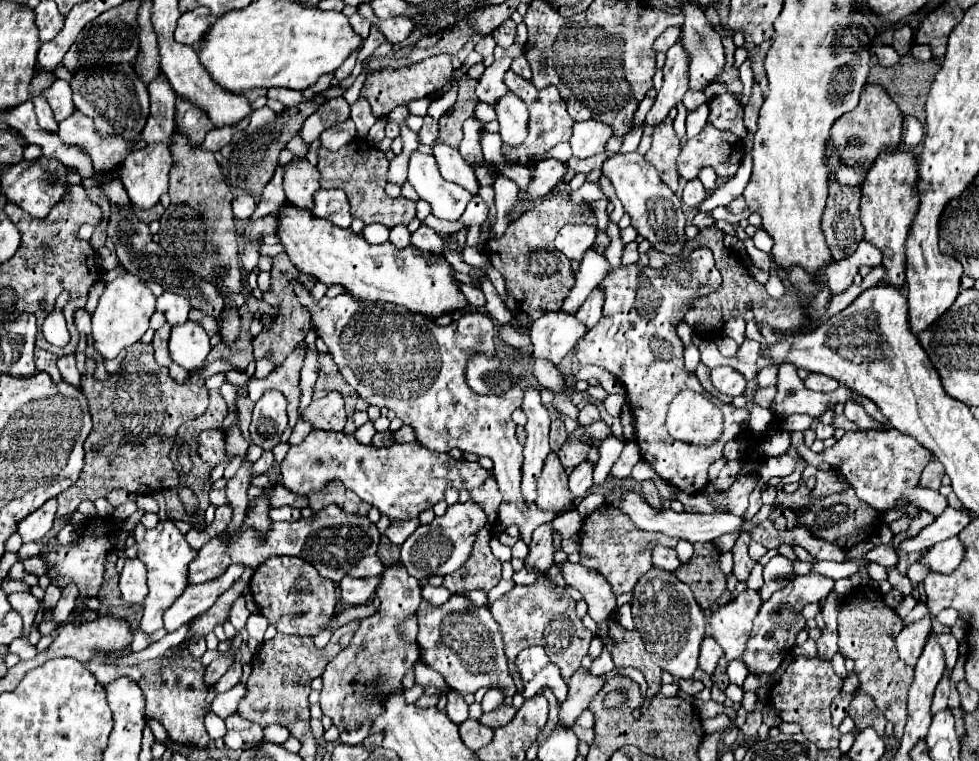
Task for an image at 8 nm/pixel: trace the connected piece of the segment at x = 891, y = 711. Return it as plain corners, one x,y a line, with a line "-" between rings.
858,587
852,591
840,607
838,615
838,645
840,653
854,661
854,671
860,679
860,689
870,693
876,701
876,707
884,713
888,721
894,723
894,735
900,743
900,733
906,721
906,699
908,689
914,677
914,669
904,665
896,653
896,635
904,629
904,621
900,615
890,609
878,589
874,587

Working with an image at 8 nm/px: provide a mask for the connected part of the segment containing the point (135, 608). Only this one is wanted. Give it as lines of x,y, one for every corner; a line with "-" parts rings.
104,581
100,593
100,611
98,615
116,615
116,617
128,617
130,625
136,629
140,625
140,617
142,617
142,605
128,605
122,597
120,597
120,589
118,589
118,581

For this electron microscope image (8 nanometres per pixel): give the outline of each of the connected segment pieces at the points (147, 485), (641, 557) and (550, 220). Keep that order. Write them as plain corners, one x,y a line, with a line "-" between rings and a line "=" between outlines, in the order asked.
134,343
128,347
128,355
118,373
114,373
106,383
92,379
94,369
96,361
88,359
86,379
82,379
80,385
92,413
92,433
84,443
84,473
80,481
72,485
72,489
66,489
56,497
56,517
72,515
84,499
96,501
100,497
106,497
106,493
112,489
124,489
138,495
176,489
184,495
194,495
190,487
180,485
180,473
170,459
176,431
184,423
184,419
198,417
208,407
208,391
204,387
204,381
210,375
235,370
235,367
226,361
214,361
202,373
188,377
184,383
178,383
170,377
166,367
160,367
156,363
152,345
=
602,505
584,519
580,529
580,541
582,541
580,563
584,563
584,567
588,569
596,569
598,573
602,573
610,581
614,593
620,595
630,593
636,587
638,579
652,567
650,561
652,547
654,545
676,547
678,537
666,537
664,533
642,531
636,525
632,525
628,517
618,513
612,505
=
549,192
542,203
522,213
516,221
512,221
502,237
488,239
484,243
484,253
490,259
490,263
502,273
506,281
508,293
520,303
520,309
526,311
532,319
538,319
540,315
548,311
560,311
564,297
570,293
574,285
574,275
570,271
570,259
540,259
536,249
555,251
554,237
556,231
566,224
596,225
596,217
589,205
571,205
569,193
554,195

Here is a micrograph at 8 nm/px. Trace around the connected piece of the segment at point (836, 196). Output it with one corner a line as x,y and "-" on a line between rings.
836,149
832,151
832,157
828,157
828,203
822,215
822,229
828,241
828,247
832,251
832,257
844,259
850,253
854,253
854,249
858,247
858,243
864,239
864,227
860,221
860,187
848,187
848,185
840,185
836,181
836,169
842,167
844,163
840,161
840,153
836,153

